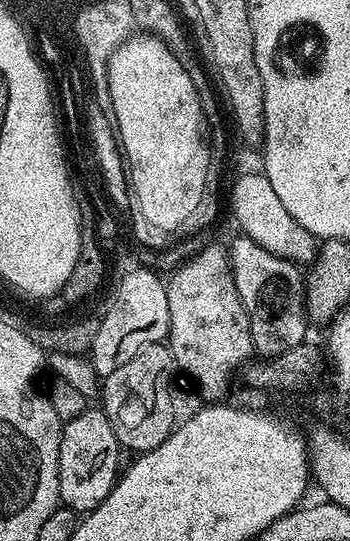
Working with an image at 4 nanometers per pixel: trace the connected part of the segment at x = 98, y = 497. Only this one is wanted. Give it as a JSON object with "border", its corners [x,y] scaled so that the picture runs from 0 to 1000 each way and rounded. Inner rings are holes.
{"border":[[[249,752],[217,773],[186,778],[171,810],[171,854],[166,856],[166,922],[211,946],[243,950],[309,921],[326,889],[343,878],[337,865],[343,823],[326,791],[300,762],[277,752]]]}

